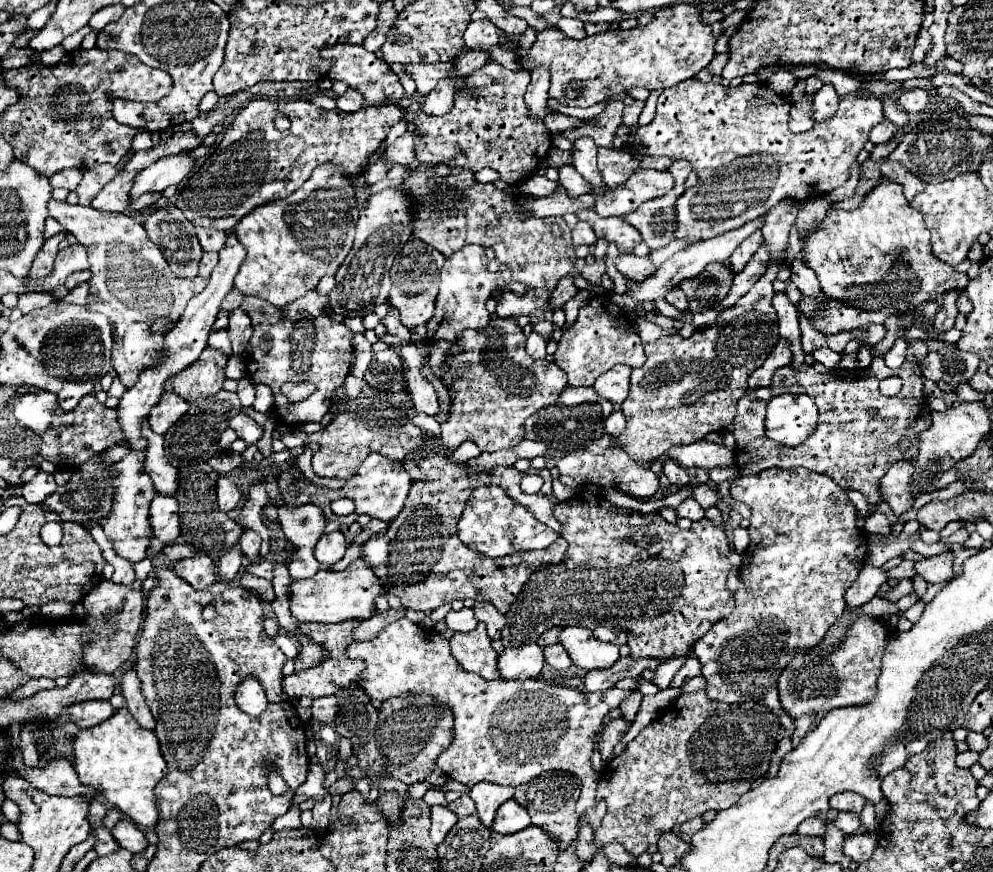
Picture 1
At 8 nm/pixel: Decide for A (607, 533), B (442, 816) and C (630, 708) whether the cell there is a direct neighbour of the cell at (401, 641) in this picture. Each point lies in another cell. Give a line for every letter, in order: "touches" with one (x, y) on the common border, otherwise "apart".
A: touches (520, 679)
B: apart
C: touches (626, 698)

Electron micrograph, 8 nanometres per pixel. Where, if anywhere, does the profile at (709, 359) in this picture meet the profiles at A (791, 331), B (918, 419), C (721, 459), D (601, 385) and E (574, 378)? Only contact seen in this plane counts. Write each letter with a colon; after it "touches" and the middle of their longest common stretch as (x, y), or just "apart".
A: touches (776, 315)
B: touches (736, 407)
C: touches (683, 444)
D: touches (629, 386)
E: touches (644, 360)

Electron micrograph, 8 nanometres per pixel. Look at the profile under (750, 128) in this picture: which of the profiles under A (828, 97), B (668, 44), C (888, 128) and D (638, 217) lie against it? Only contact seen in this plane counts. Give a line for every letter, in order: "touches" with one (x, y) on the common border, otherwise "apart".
A: touches (831, 117)
B: touches (678, 82)
C: touches (874, 126)
D: touches (675, 213)

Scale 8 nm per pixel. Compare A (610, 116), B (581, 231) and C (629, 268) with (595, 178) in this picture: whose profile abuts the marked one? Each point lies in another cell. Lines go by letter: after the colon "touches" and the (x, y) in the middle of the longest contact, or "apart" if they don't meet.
A: touches (588, 137)
B: apart
C: apart

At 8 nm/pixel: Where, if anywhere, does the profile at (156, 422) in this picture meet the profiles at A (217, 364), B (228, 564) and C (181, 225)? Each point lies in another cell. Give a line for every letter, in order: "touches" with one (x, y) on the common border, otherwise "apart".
A: touches (181, 396)
B: apart
C: apart

